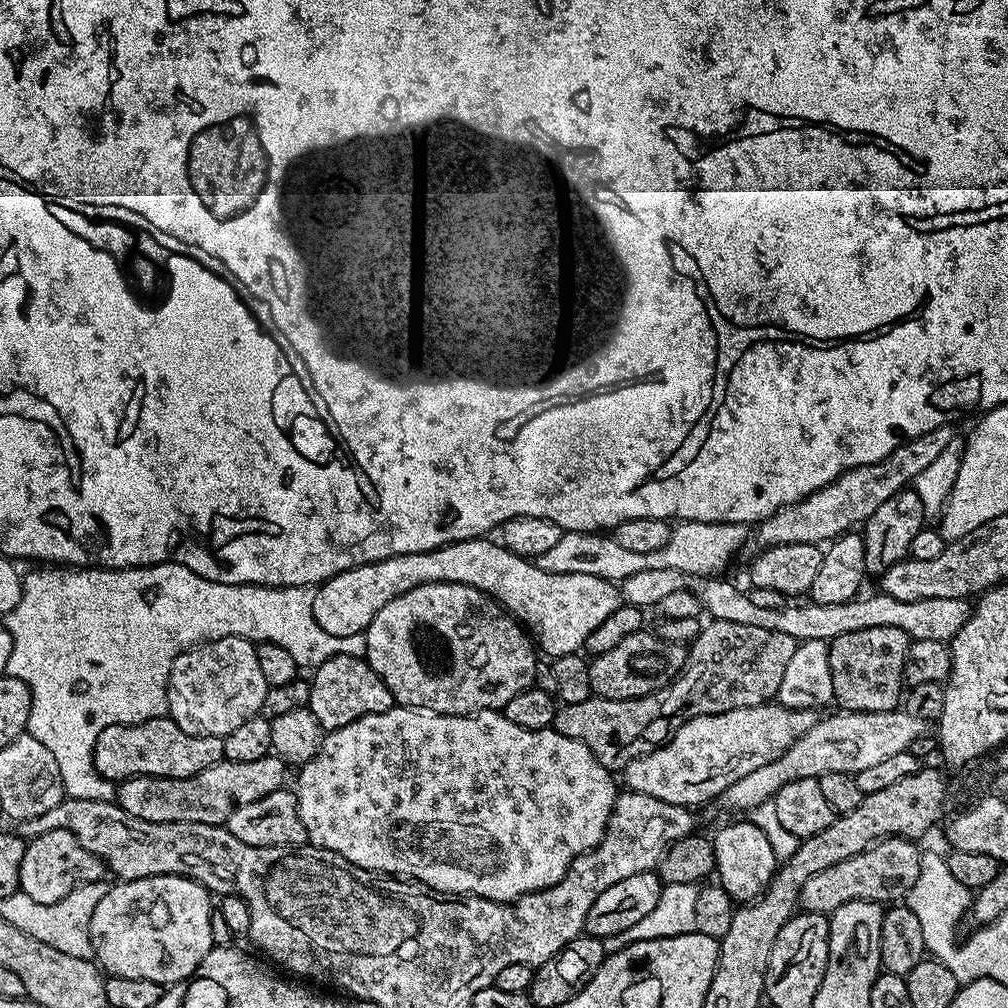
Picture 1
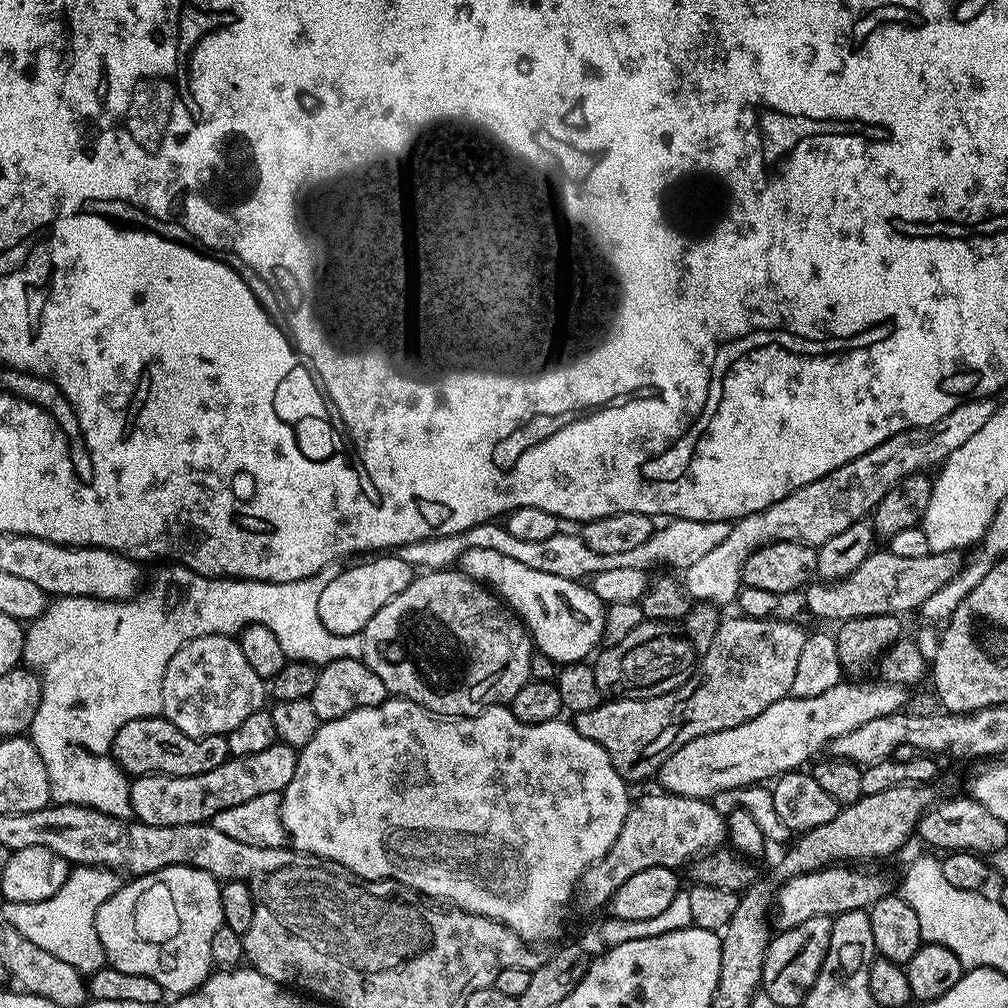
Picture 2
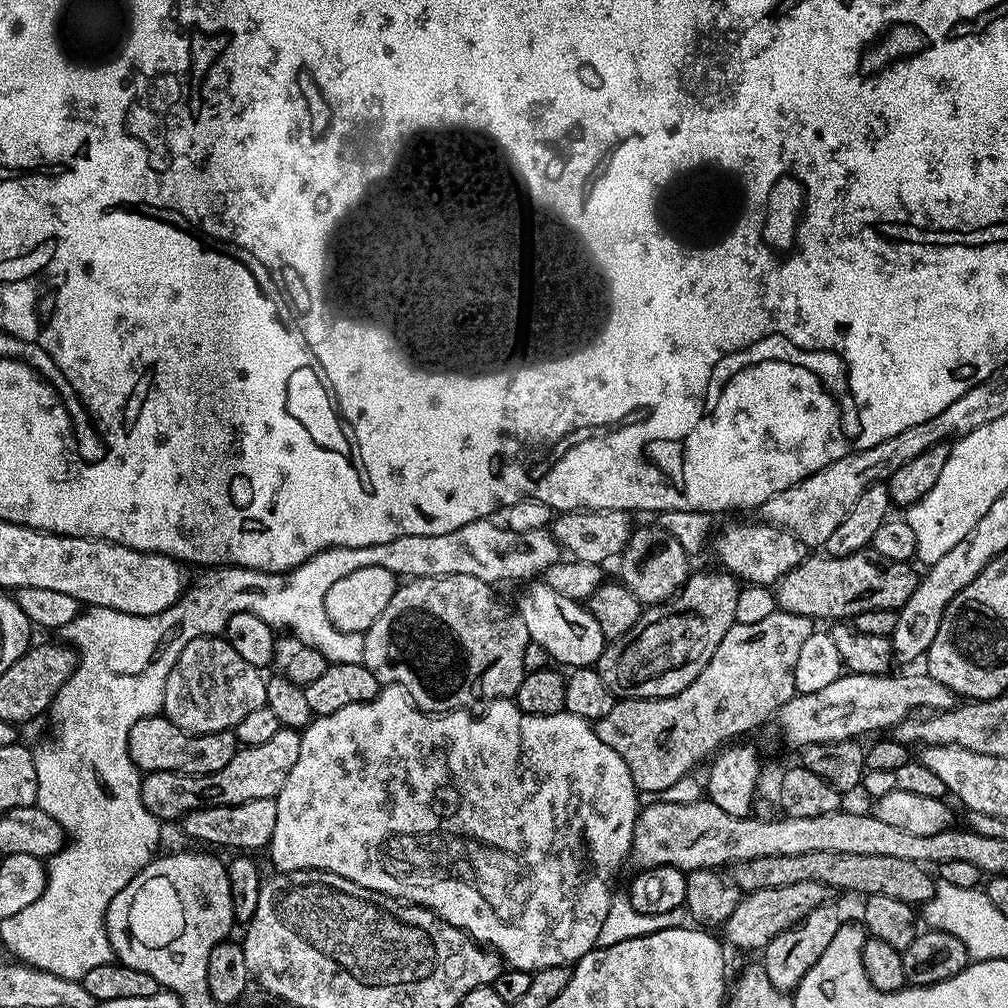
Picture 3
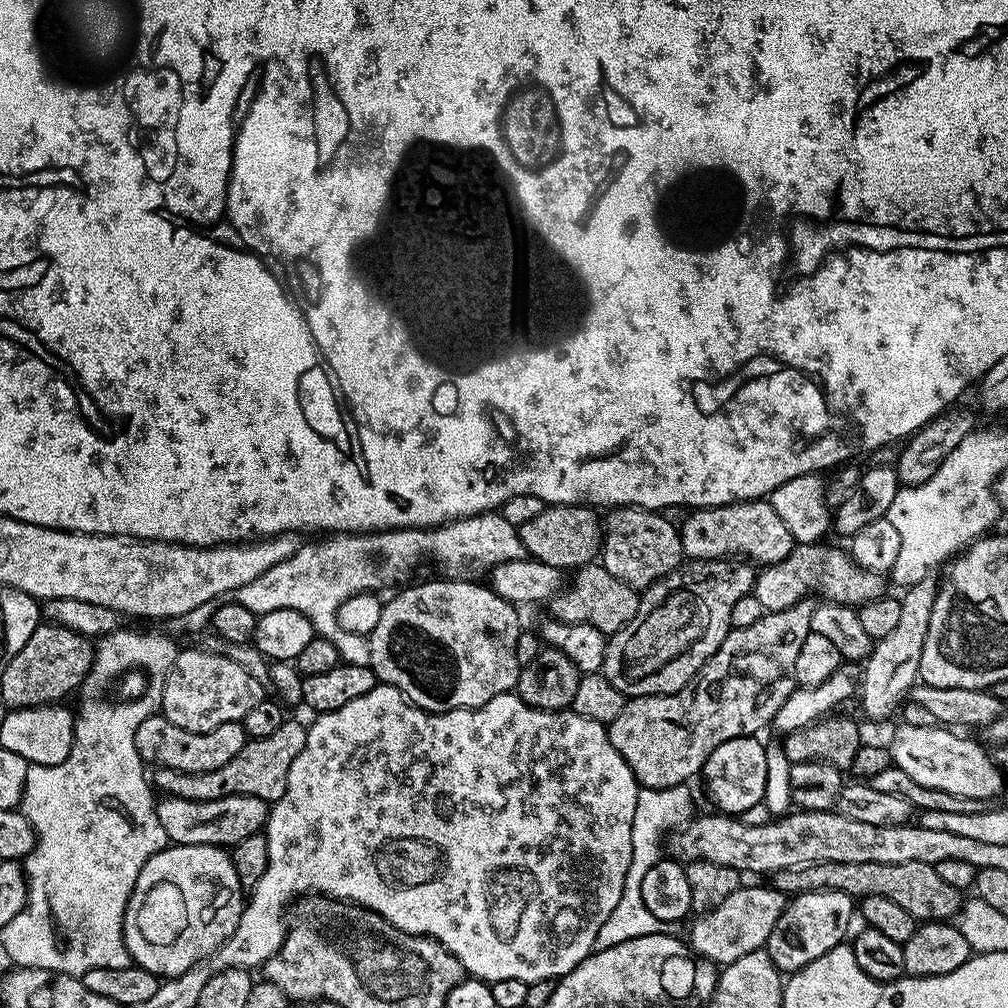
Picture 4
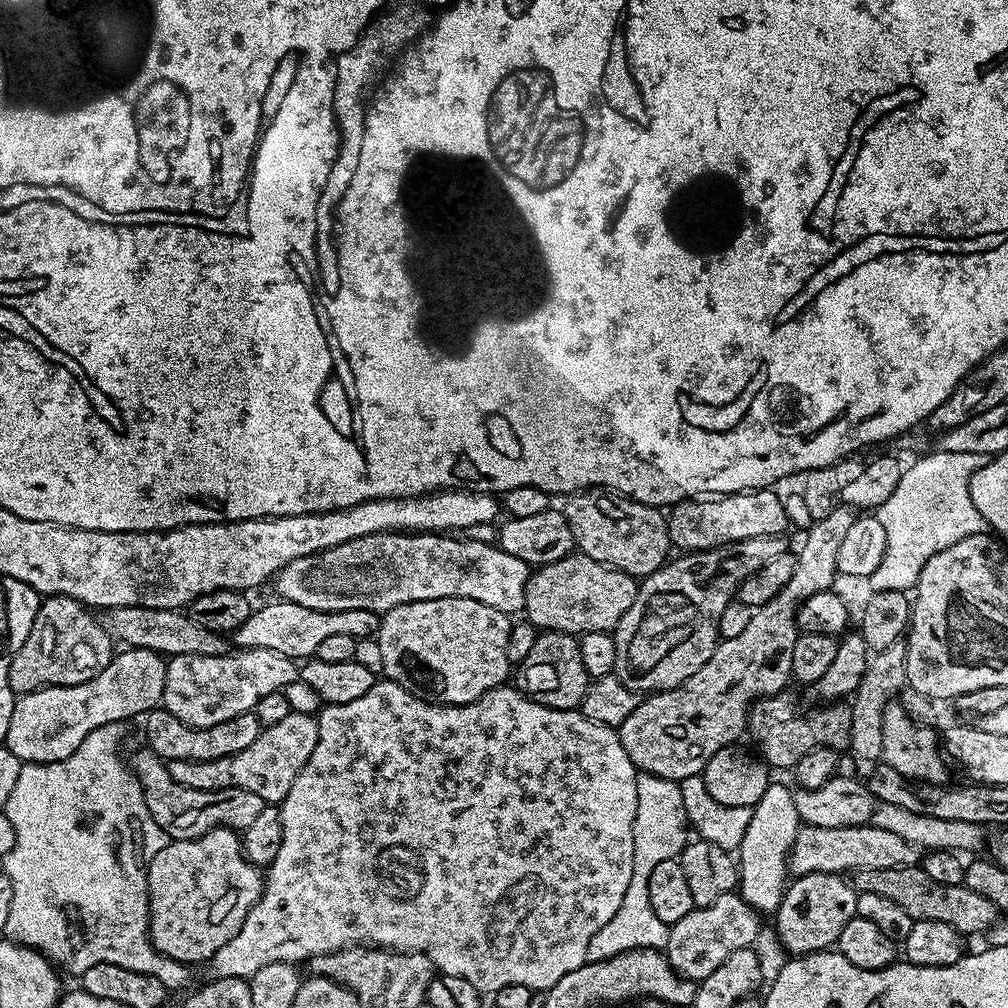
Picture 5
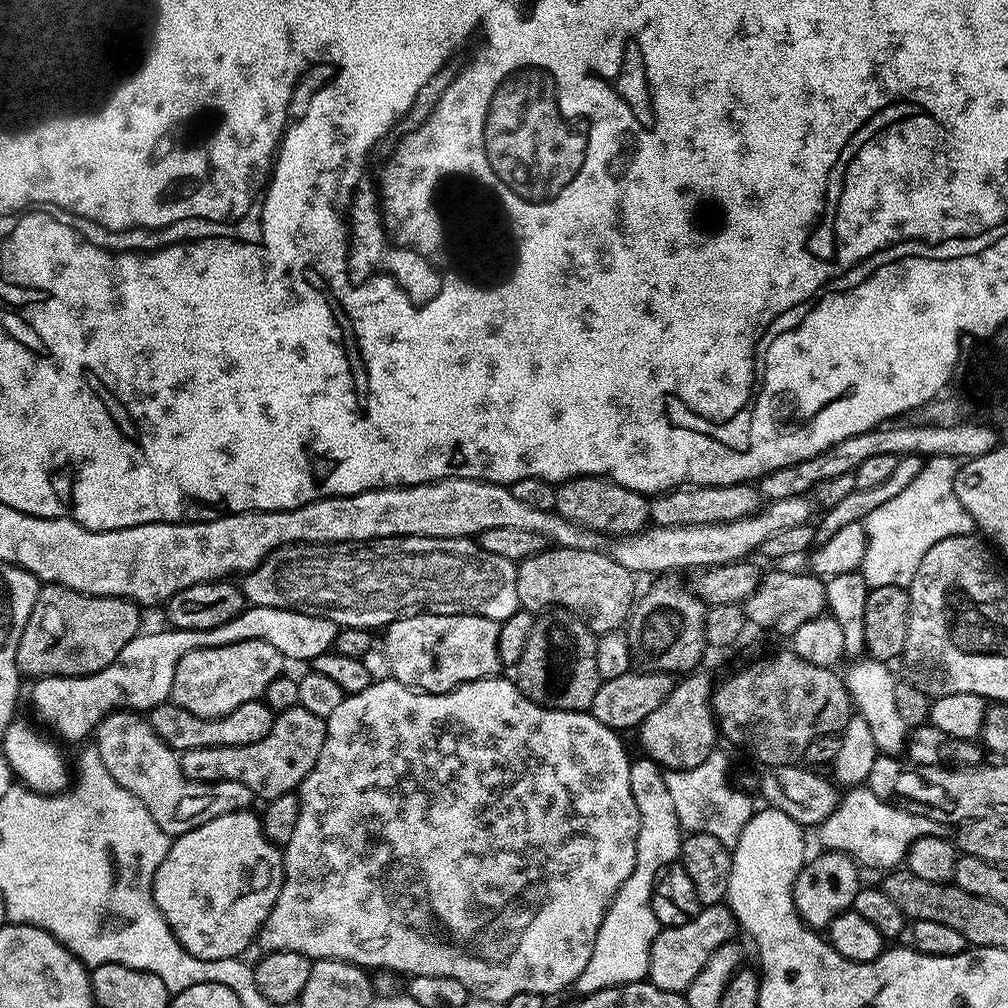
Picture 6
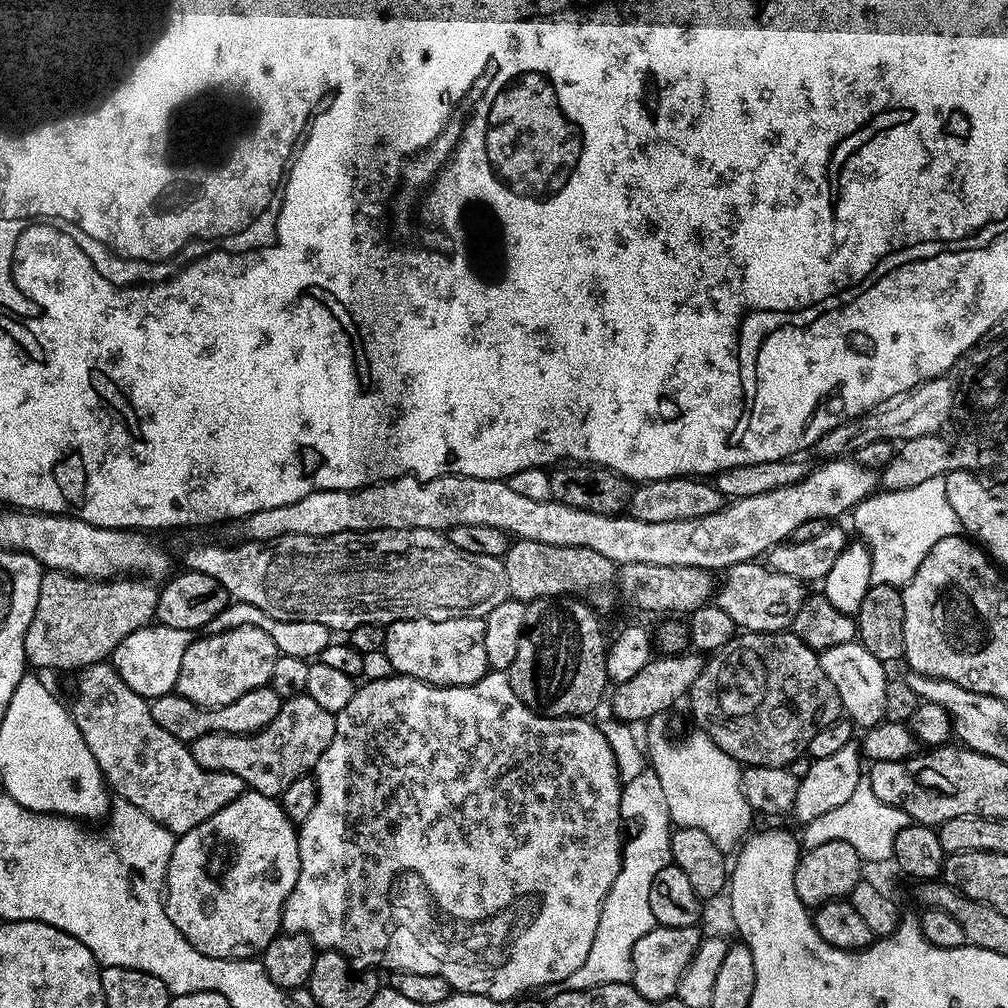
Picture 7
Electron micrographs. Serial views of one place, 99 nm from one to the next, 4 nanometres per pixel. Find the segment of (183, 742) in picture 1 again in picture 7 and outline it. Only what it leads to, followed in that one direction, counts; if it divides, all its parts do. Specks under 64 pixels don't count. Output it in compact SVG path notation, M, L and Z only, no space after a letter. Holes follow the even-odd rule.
M267 686L258 690L249 690L242 698L234 698L230 706L203 708L190 698L182 698L175 690L162 694L150 701L150 714L154 714L154 722L166 730L166 734L174 734L174 738L191 742L194 738L202 738L202 734L242 734L249 736L251 732L262 730L274 722L278 710L282 710L284 700Z

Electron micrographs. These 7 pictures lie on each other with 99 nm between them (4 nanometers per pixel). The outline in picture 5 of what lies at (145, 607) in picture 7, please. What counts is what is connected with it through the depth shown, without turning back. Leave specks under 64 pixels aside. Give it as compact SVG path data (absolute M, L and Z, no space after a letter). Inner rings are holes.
M49 596L41 603L26 642L10 662L10 686L17 696L50 686L78 686L106 670L114 655L114 641L91 615L95 616L69 596Z

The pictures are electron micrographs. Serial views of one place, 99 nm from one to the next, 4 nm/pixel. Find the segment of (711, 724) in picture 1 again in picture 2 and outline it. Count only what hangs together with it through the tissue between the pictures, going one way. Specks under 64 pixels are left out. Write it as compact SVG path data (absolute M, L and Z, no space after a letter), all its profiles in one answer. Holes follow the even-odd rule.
M841 682L830 686L830 690L823 694L814 694L814 698L798 698L790 694L774 702L774 706L766 706L758 718L742 722L742 726L702 734L702 738L686 742L686 746L666 758L658 773L659 787L673 796L716 798L731 788L772 782L784 772L803 769L809 761L819 757L823 753L820 751L823 748L825 751L834 738L850 734L850 730L874 722L874 718L889 716L905 707L906 692L899 684L875 683Z

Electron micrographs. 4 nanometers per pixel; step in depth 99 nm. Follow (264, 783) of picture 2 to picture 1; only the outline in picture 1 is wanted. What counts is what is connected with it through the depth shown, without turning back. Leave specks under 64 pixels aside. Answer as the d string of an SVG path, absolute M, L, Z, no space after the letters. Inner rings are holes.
M275 754L263 756L254 762L230 762L222 759L190 778L131 776L128 780L119 781L114 800L122 810L126 810L126 814L134 814L134 818L142 818L146 822L202 822L223 825L238 806L246 806L258 798L266 798L266 794L281 791L285 787L284 771L284 761Z

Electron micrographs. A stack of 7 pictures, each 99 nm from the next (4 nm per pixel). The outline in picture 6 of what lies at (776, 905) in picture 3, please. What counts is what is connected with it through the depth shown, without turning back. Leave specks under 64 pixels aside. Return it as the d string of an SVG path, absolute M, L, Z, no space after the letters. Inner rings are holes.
M724 902L701 907L700 913L690 918L690 922L682 922L682 926L661 927L660 933L650 946L647 979L654 986L658 986L658 990L687 993L690 982L694 982L698 970L706 966L708 955L718 950L718 946L729 943L735 937L732 936L735 932L738 932L736 918Z

